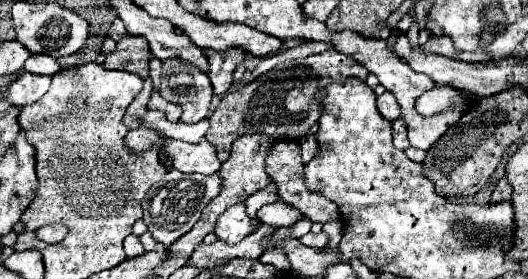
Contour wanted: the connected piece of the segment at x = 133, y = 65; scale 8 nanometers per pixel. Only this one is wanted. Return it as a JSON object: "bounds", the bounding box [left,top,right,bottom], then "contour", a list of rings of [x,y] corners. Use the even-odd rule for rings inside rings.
{"bounds":[104,35,150,79],"contour":[[[126,35],[118,41],[116,49],[106,55],[104,67],[136,73],[138,77],[146,79],[148,77],[148,55],[150,55],[148,43],[142,37]]]}

